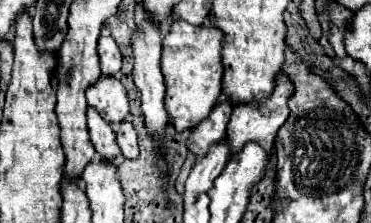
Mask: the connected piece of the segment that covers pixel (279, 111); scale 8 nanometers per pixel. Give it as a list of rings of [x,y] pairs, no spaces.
[[[278,74],[274,78],[274,92],[270,94],[270,98],[262,100],[262,102],[244,102],[238,104],[232,112],[232,118],[228,122],[228,144],[232,146],[232,154],[240,152],[240,148],[250,142],[256,140],[262,146],[266,146],[268,150],[274,148],[274,138],[278,128],[282,126],[282,122],[286,122],[286,118],[290,116],[290,108],[288,108],[288,98],[290,94],[294,94],[294,84],[286,74]]]

